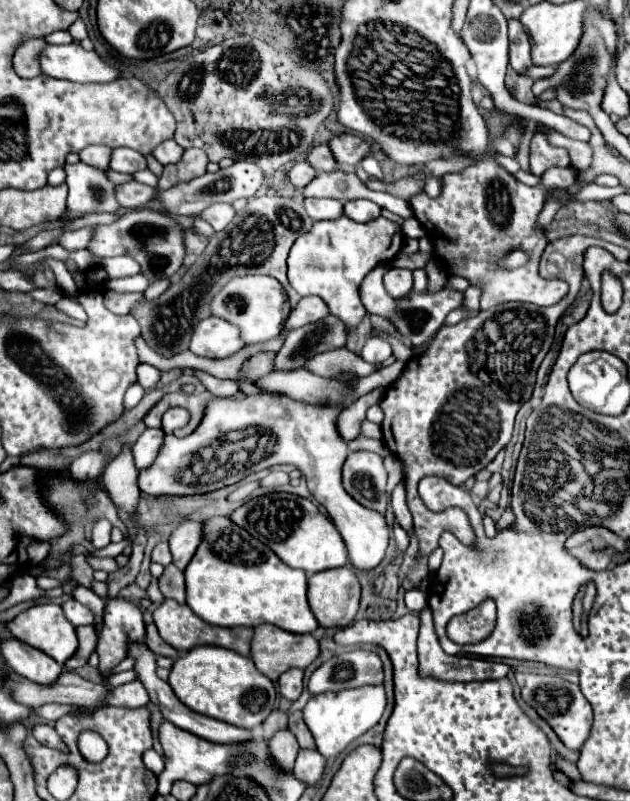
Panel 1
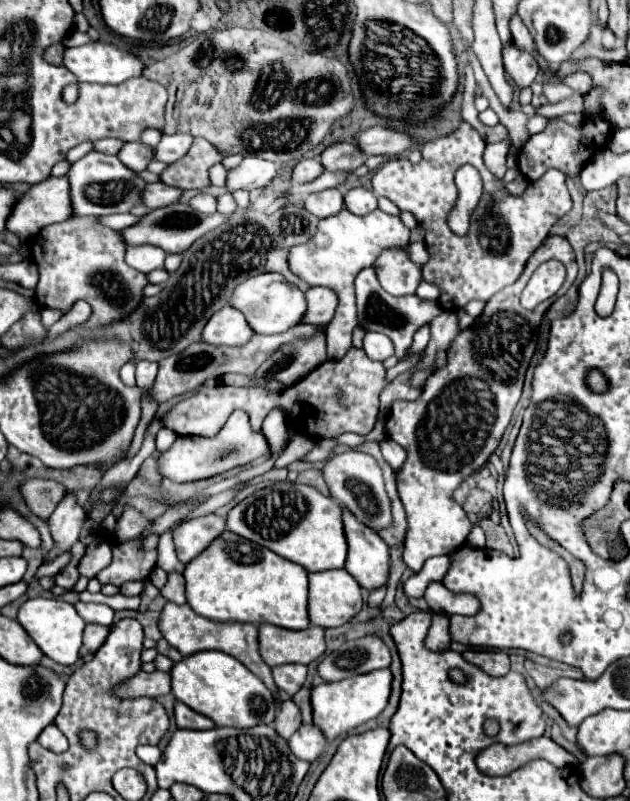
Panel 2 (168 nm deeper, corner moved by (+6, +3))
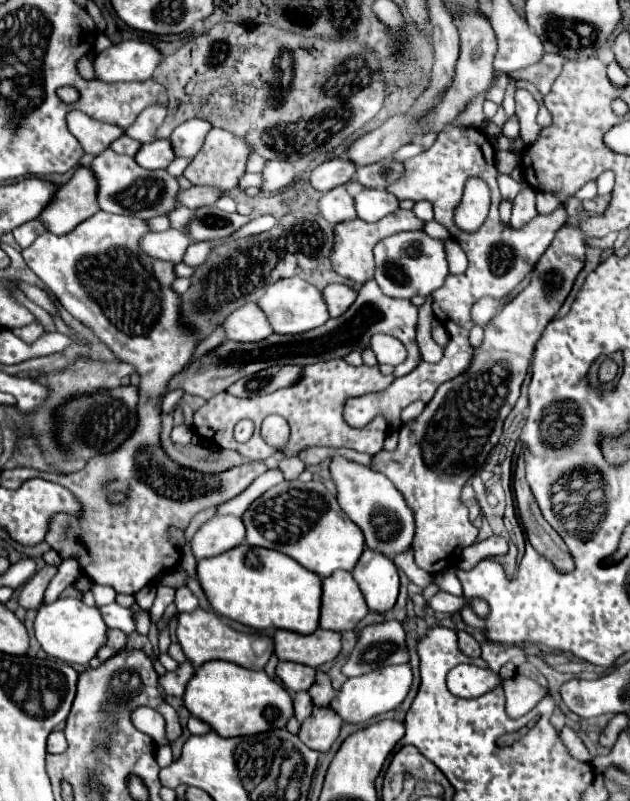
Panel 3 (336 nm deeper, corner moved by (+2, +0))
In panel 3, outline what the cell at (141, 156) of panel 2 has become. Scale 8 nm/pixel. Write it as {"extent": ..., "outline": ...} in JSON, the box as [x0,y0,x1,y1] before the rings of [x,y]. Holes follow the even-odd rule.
{"extent":[134,139,174,169],"outline":[[[156,139],[152,143],[142,145],[134,159],[144,169],[166,169],[168,163],[174,159],[170,139]]]}

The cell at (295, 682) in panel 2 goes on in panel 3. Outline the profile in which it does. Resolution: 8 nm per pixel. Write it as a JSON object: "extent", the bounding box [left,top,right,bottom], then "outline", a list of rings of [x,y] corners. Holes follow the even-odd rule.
{"extent":[276,663,316,693],"outline":[[[278,663],[276,667],[276,675],[280,677],[282,685],[292,691],[292,693],[298,693],[298,691],[308,691],[310,685],[314,683],[314,677],[316,677],[316,671],[308,665],[302,665],[302,663]]]}

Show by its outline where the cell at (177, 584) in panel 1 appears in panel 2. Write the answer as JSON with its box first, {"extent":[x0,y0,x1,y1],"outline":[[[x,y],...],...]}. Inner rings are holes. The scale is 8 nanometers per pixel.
{"extent":[160,574,186,604],"outline":[[[168,574],[168,582],[166,586],[160,590],[160,594],[174,604],[186,604],[186,582],[182,578],[182,574]]]}

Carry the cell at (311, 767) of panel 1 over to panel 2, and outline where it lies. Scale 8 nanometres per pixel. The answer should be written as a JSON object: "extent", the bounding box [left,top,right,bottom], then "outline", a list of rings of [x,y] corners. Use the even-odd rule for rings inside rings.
{"extent":[288,724,326,762],"outline":[[[302,724],[298,732],[294,732],[294,736],[288,740],[288,744],[298,758],[314,762],[326,746],[326,736],[316,724]]]}

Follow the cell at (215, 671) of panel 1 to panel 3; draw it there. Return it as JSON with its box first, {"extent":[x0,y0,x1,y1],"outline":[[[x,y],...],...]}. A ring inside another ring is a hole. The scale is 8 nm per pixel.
{"extent":[184,661,292,737],"outline":[[[208,661],[196,667],[184,691],[184,707],[222,737],[282,729],[292,717],[292,699],[280,683],[270,679],[264,671],[250,671],[230,661]]]}

